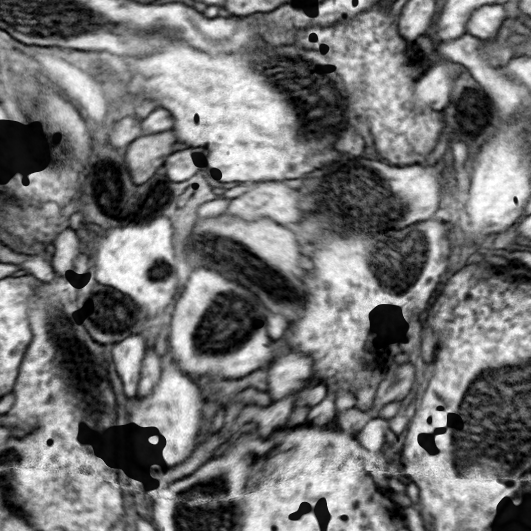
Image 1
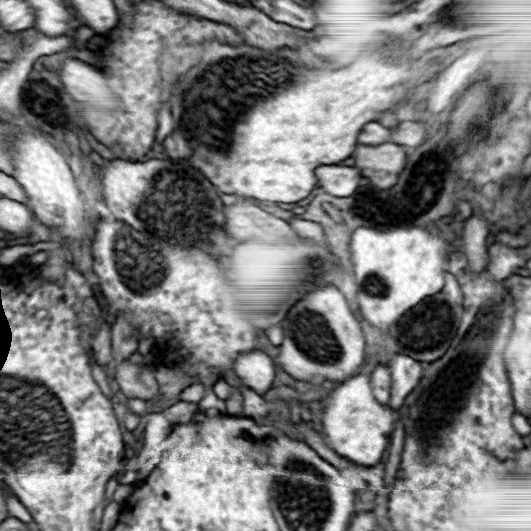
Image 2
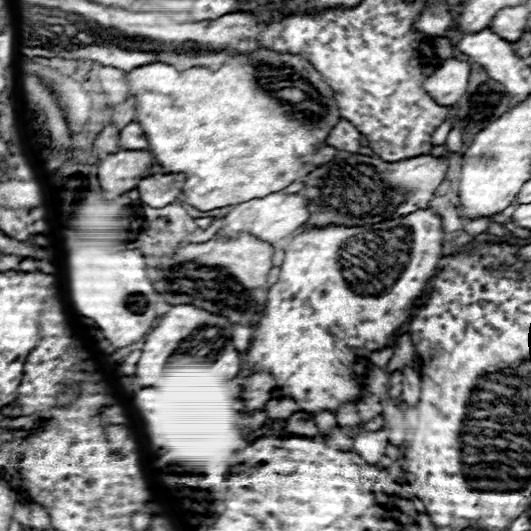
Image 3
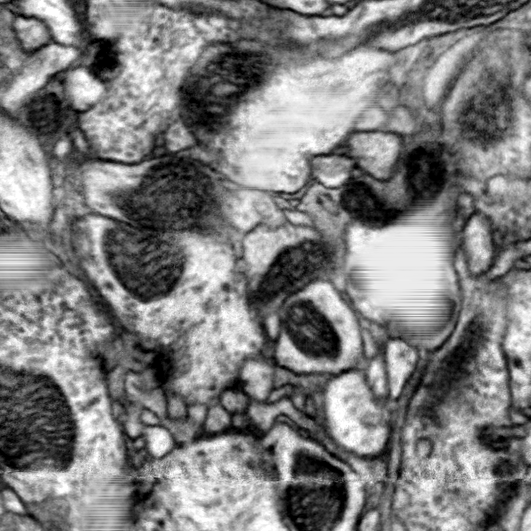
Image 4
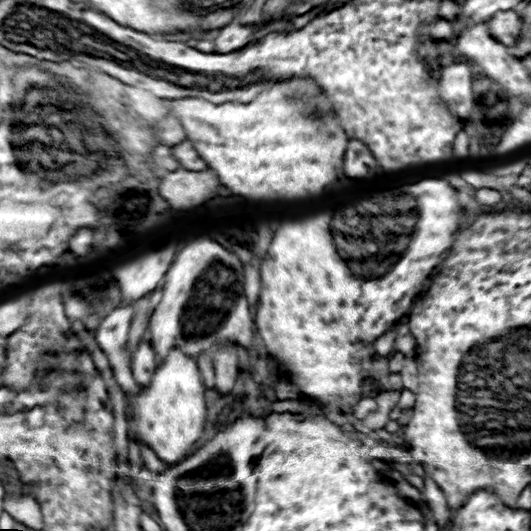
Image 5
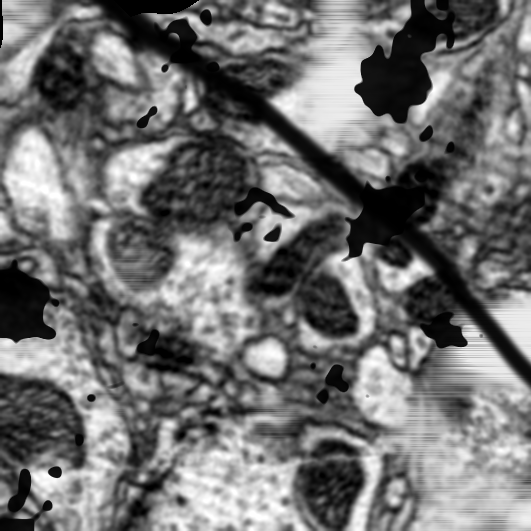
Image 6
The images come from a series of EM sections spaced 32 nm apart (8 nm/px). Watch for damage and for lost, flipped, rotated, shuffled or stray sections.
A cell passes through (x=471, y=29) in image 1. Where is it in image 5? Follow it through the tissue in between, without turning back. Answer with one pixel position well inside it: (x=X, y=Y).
(x=507, y=27)

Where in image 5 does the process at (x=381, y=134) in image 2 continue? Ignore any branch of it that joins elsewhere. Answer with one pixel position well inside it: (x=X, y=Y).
(x=186, y=155)

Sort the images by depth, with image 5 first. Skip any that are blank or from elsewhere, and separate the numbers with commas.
5, 3, 4, 1, 2, 6

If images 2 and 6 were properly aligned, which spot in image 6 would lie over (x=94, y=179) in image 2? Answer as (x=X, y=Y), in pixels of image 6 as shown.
(x=89, y=169)

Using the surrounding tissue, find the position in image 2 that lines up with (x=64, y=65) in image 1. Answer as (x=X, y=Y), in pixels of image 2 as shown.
(x=464, y=56)

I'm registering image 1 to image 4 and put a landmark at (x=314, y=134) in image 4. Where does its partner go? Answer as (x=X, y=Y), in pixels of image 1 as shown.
(x=213, y=127)

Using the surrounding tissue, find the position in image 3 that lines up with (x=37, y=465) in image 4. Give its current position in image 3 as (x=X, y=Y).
(x=496, y=488)

